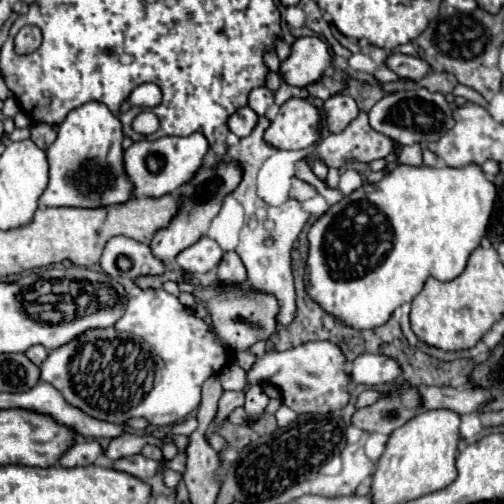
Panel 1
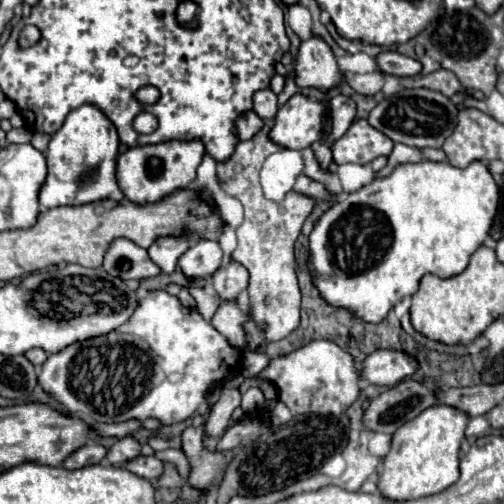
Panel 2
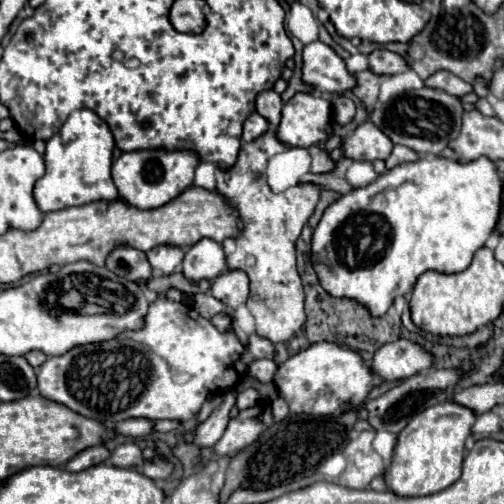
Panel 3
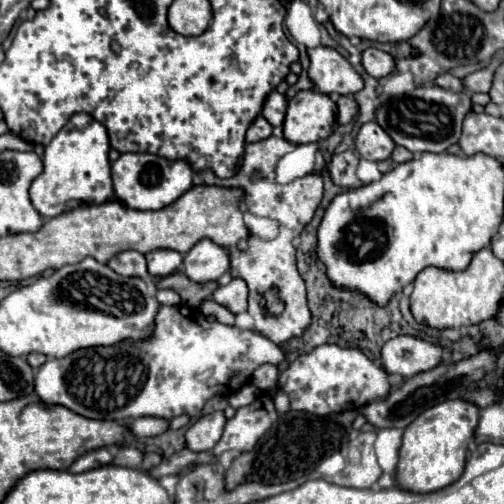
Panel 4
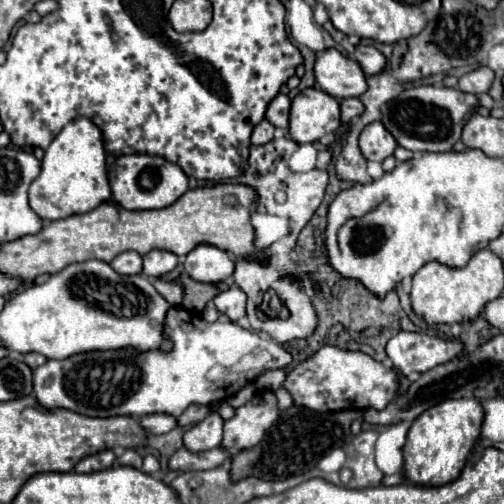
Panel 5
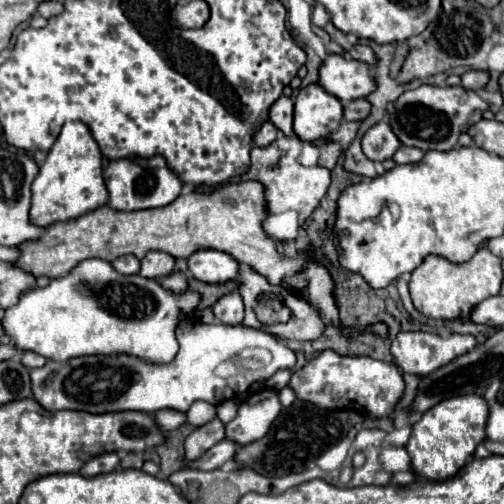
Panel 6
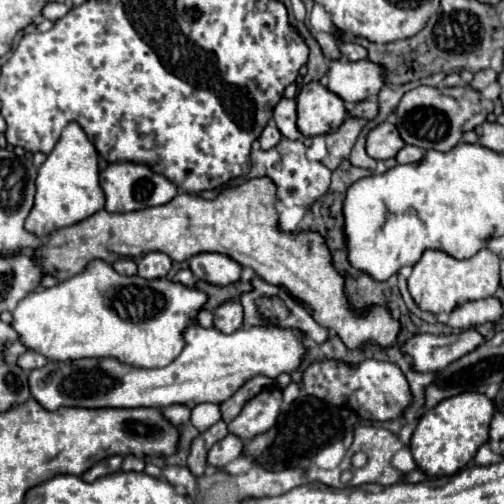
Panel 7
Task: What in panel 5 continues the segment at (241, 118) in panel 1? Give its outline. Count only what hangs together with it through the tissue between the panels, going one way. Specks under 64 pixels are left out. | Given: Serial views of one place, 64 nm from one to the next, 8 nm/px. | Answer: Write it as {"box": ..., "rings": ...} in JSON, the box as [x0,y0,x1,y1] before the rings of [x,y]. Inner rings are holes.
{"box":[252,120,274,146],"rings":[[[262,120],[256,128],[254,128],[254,132],[252,132],[252,144],[256,144],[256,146],[262,146],[262,144],[268,144],[272,138],[274,138],[274,126],[268,122],[268,120]]]}

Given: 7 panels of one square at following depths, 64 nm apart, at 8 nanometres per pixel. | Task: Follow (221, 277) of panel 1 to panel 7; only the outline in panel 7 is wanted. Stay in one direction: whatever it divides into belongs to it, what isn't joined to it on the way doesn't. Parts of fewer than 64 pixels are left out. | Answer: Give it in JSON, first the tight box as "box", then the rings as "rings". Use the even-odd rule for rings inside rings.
{"box":[214,302,242,334],"rings":[[[224,302],[214,310],[214,328],[232,334],[242,326],[242,304],[240,302]]]}

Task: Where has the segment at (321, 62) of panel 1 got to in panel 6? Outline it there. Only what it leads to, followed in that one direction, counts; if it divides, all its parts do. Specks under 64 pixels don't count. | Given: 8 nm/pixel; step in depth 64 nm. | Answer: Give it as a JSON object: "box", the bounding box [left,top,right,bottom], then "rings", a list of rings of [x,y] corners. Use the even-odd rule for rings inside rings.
{"box":[320,54,376,102],"rings":[[[328,54],[320,66],[320,84],[342,102],[368,98],[376,90],[370,66],[346,56]]]}

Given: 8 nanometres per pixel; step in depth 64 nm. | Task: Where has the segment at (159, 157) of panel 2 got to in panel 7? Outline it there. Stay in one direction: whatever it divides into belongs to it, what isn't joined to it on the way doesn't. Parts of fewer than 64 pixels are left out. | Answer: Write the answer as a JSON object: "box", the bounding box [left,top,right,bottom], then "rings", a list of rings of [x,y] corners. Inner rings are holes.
{"box":[100,162,176,212],"rings":[[[120,162],[120,164],[110,164],[104,172],[100,172],[100,186],[106,196],[106,210],[108,212],[134,212],[140,208],[150,208],[150,206],[160,206],[172,200],[176,196],[176,186],[168,182],[162,174],[152,172],[148,166],[140,164],[130,164],[130,162]]]}

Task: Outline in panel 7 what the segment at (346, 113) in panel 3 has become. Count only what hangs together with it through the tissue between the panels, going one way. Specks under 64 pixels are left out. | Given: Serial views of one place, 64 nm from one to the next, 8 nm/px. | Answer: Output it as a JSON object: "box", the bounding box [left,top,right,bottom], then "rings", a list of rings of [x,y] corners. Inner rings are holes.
{"box":[350,98,378,120],"rings":[[[376,98],[358,102],[356,108],[354,108],[350,114],[352,114],[352,116],[364,116],[366,120],[374,120],[374,118],[378,116],[378,102],[376,102]]]}

